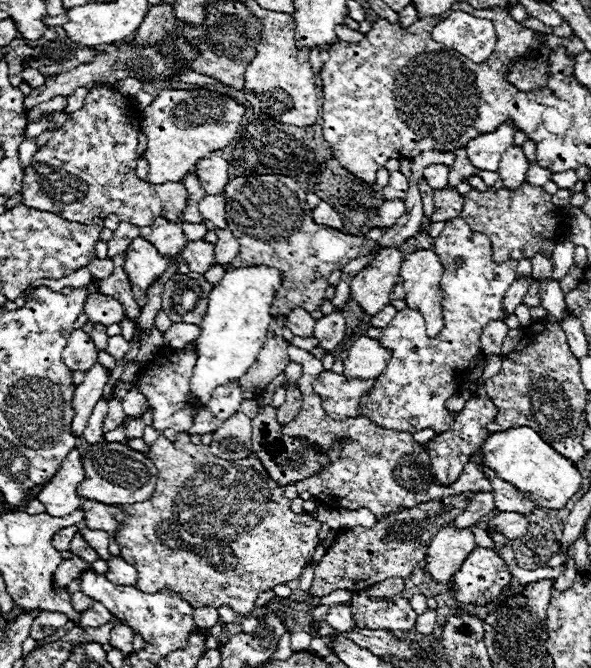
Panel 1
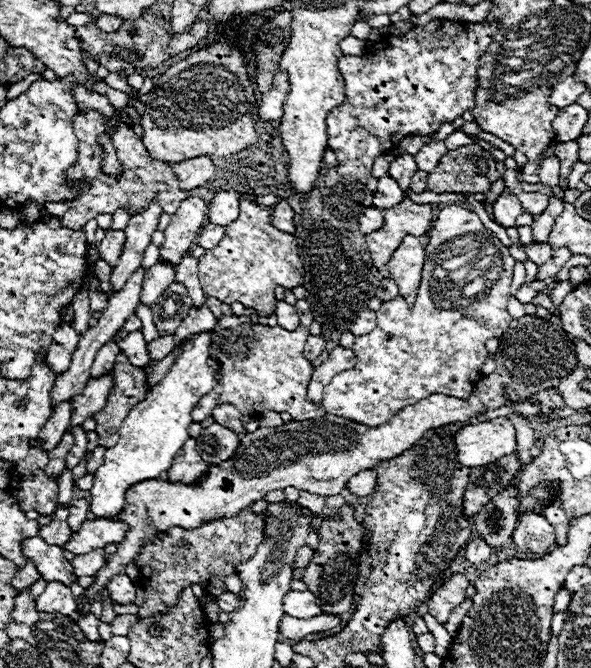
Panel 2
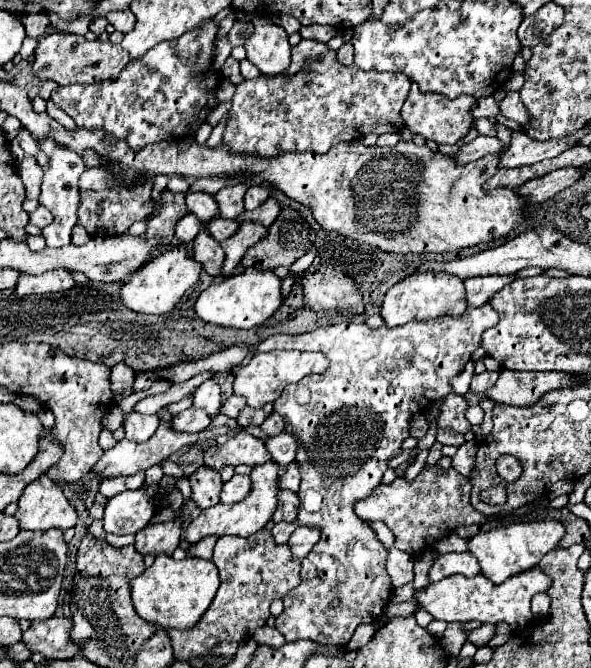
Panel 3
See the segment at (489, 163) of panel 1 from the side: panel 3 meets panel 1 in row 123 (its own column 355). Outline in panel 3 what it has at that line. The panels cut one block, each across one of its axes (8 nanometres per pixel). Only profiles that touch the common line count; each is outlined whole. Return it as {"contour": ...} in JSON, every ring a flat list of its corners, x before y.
{"contour":[[426,464,414,480,406,480,404,476,400,476,392,484,380,484,372,492,372,496,360,500,354,510,362,520,384,522,396,536,394,546,410,556,418,556,430,550,436,540,440,540,444,534,454,532,458,526,486,522,486,516,472,508,470,490,470,480,458,474,454,468,442,470,438,468,438,464]]}

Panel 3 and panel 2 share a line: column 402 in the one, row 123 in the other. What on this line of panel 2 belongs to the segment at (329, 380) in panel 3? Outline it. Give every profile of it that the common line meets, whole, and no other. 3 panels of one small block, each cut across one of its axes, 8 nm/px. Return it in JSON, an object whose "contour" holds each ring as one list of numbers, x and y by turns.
{"contour":[[432,20,425,26,416,26,404,36,386,36,374,42,362,56,342,56,340,72,344,76,346,100,326,116,328,148,336,154,336,172,350,182,366,184,372,178,372,162,380,154,398,146,404,136,434,134,442,122,452,122,462,112,474,108,476,64,486,52,490,38,498,30,496,24]]}

